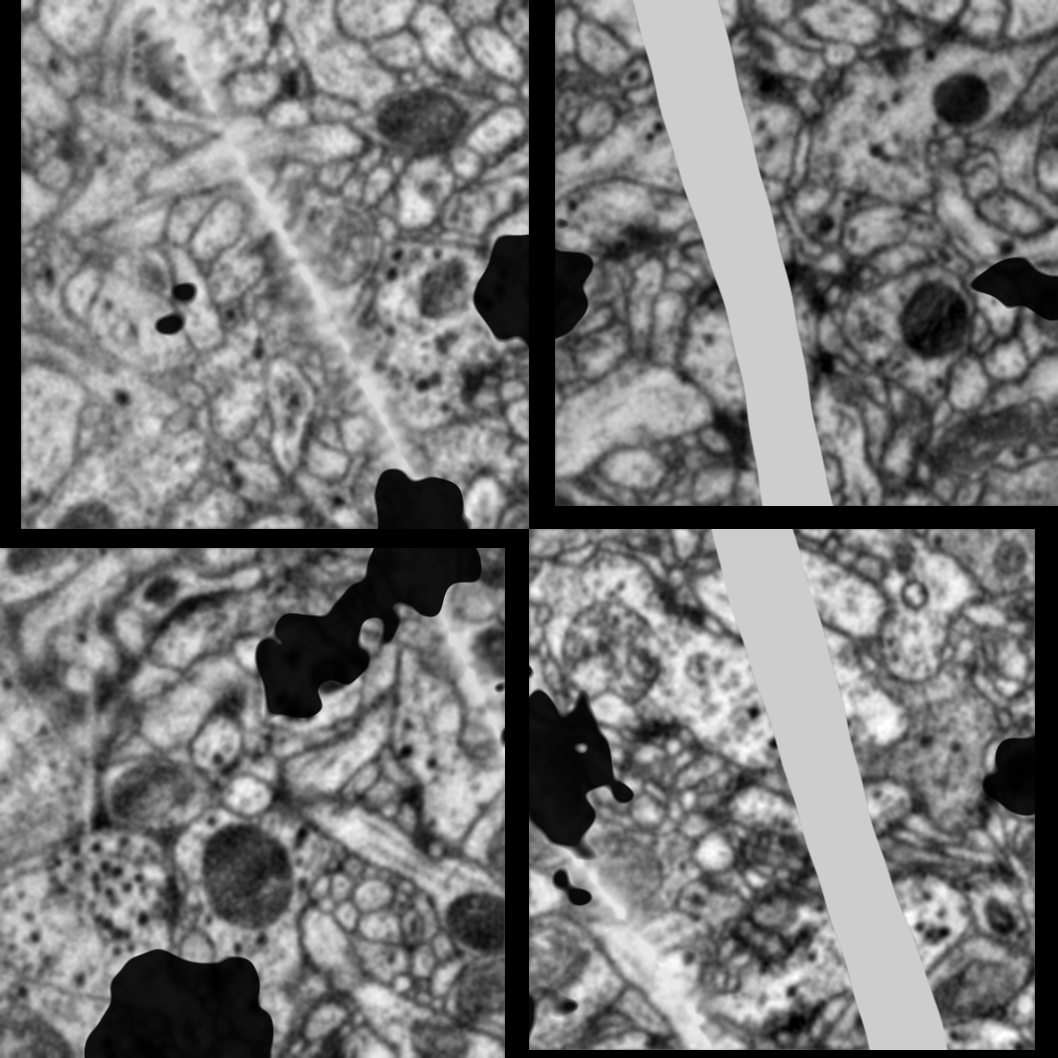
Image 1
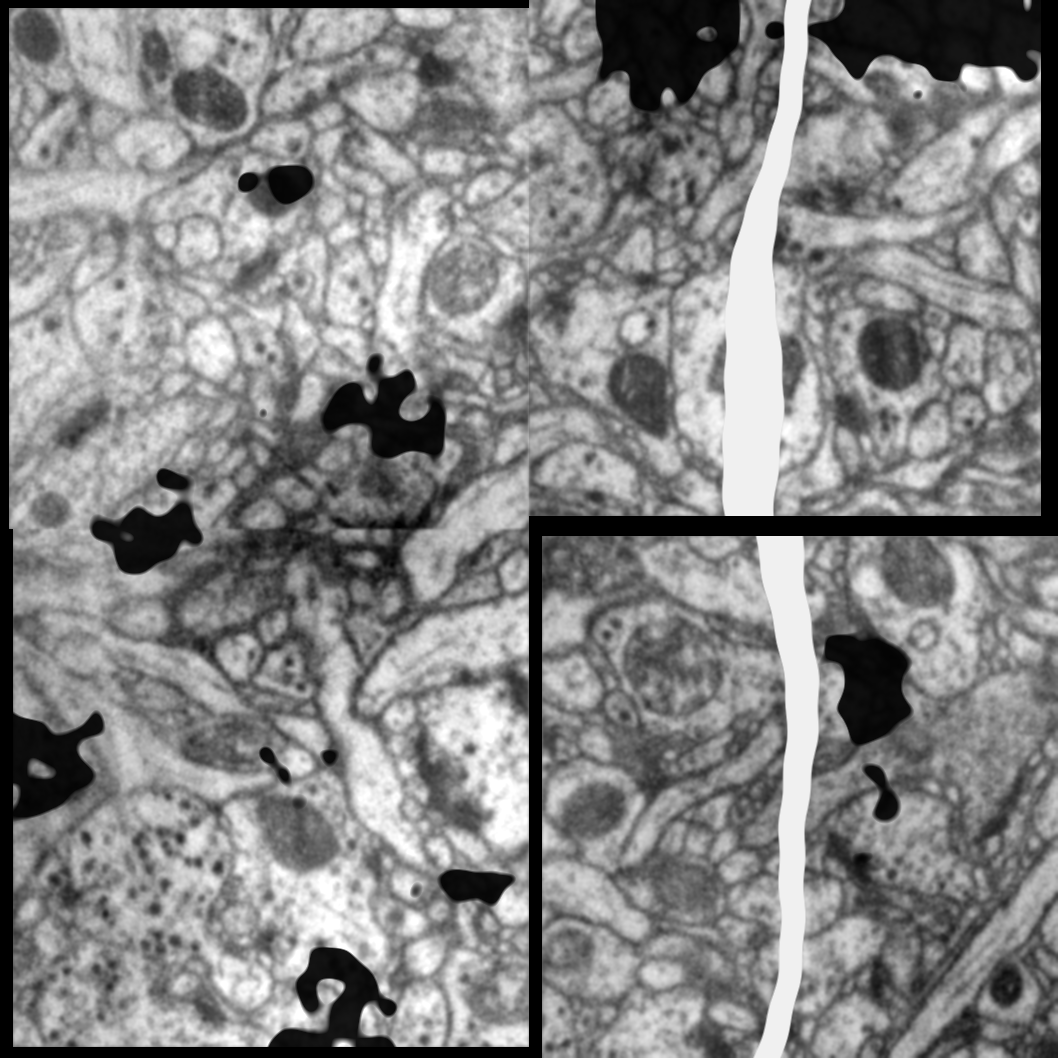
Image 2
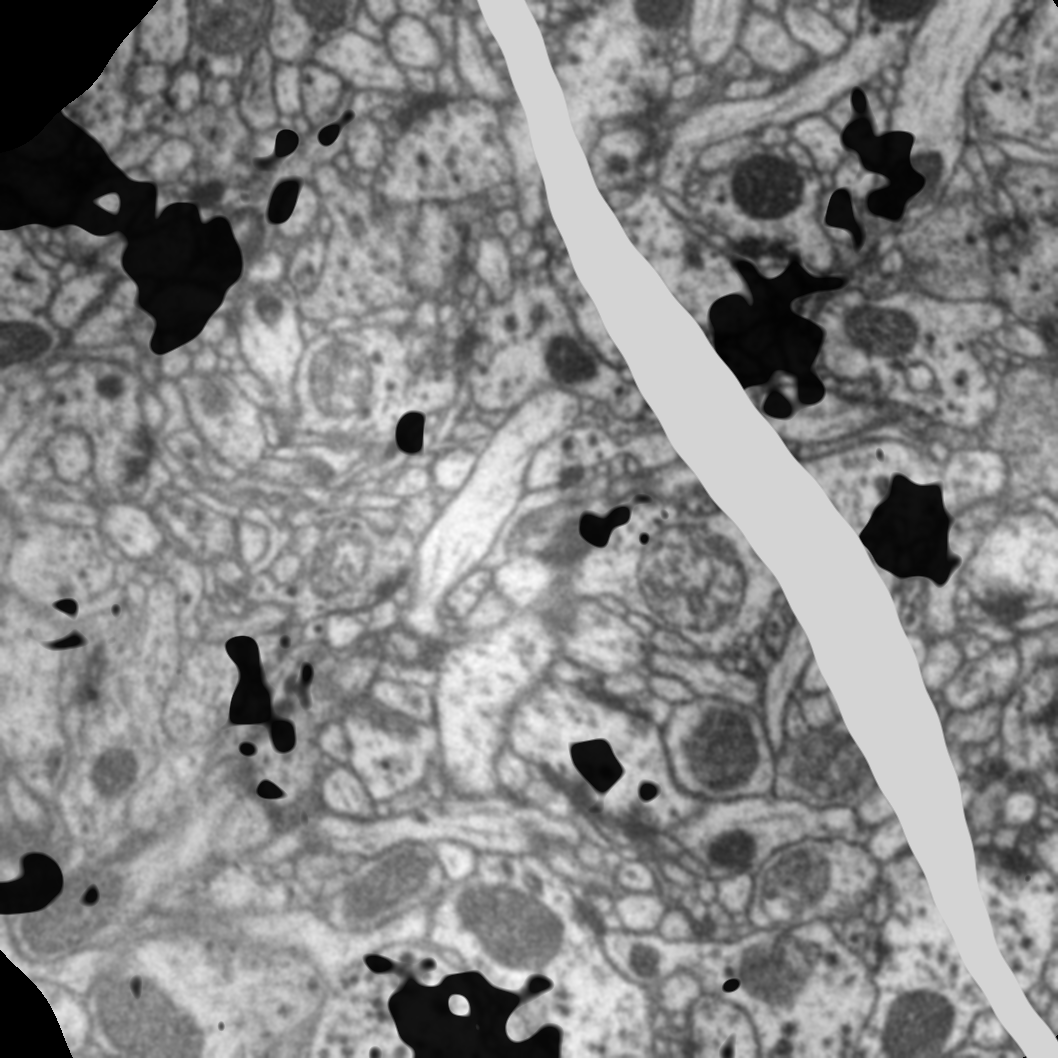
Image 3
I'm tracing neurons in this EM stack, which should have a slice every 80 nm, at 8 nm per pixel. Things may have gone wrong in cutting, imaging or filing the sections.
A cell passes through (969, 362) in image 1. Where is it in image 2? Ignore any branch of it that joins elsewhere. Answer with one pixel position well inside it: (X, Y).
(932, 435)

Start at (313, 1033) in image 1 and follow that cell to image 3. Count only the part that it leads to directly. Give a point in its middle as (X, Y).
(680, 992)

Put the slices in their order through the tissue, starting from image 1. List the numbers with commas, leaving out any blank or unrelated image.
1, 3, 2

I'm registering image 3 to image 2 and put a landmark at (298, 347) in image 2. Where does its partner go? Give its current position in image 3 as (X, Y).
(215, 500)

